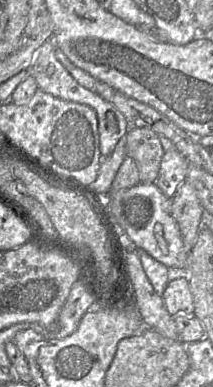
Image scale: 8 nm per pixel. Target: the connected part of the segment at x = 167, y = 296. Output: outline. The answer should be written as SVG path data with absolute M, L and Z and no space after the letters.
M169 270L169 282L162 294L167 312L175 317L194 316L193 296L185 270Z

